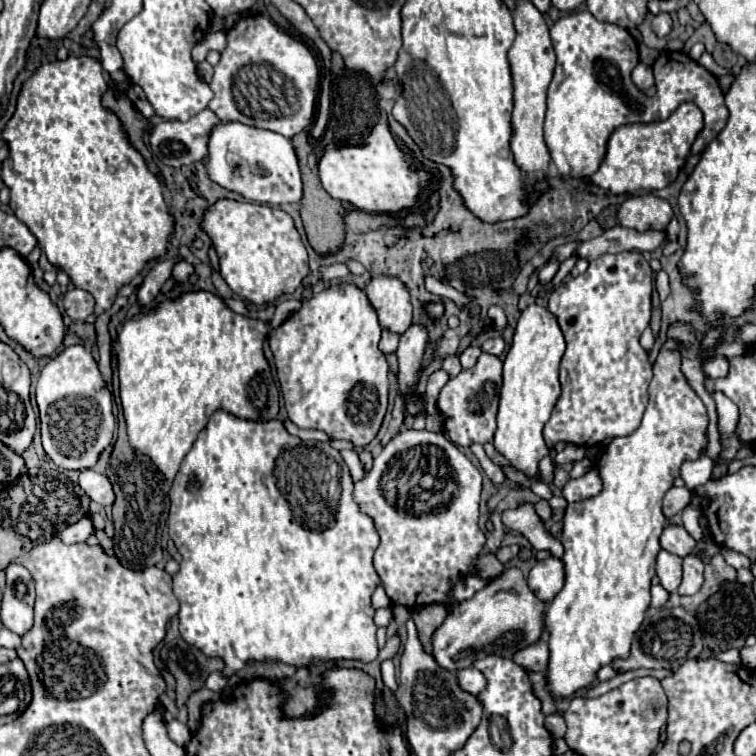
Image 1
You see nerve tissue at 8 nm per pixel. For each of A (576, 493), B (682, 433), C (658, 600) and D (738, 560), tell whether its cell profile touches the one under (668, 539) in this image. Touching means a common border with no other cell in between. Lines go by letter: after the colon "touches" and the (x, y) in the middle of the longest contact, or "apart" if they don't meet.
A: apart
B: touches (661, 535)
C: apart
D: apart

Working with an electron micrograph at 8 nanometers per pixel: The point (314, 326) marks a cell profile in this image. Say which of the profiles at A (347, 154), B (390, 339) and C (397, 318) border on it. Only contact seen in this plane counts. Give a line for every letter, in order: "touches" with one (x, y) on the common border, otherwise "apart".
A: apart
B: touches (378, 344)
C: touches (373, 307)

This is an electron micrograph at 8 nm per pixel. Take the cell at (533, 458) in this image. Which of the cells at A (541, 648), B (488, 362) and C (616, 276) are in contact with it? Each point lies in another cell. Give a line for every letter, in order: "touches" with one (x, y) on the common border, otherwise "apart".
A: apart
B: touches (498, 399)
C: touches (558, 375)

